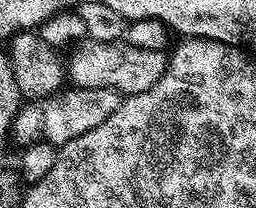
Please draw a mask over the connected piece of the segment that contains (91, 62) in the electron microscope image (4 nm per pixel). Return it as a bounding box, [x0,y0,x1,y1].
[69,41,169,96]

